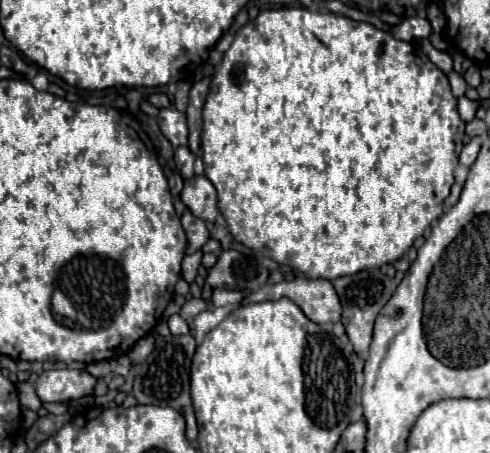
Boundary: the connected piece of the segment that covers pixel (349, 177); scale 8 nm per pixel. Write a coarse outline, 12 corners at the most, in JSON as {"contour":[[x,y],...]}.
{"contour":[[245,23],[201,153],[245,247],[309,279],[441,217],[465,121],[369,23]]}

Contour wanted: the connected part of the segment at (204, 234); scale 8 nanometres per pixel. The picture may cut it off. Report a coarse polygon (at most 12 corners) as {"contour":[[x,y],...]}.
{"contour":[[183,213],[187,249],[191,255],[201,251],[209,239],[207,223]]}

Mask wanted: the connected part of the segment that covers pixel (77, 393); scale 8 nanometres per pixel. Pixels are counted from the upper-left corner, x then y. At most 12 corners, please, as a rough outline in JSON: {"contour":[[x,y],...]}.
{"contour":[[75,369],[43,371],[35,391],[43,403],[95,393],[99,377]]}

